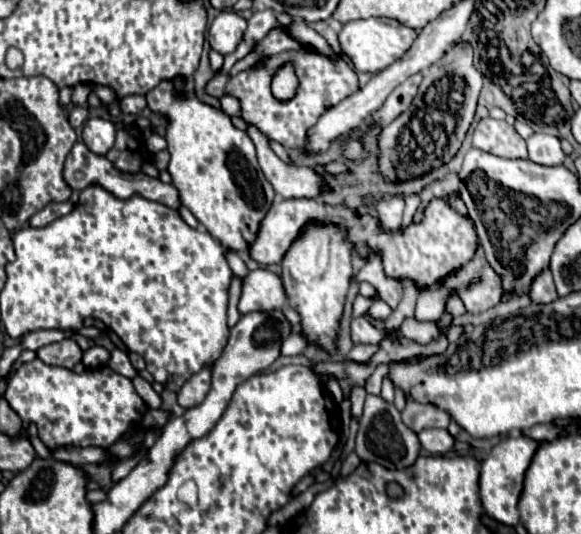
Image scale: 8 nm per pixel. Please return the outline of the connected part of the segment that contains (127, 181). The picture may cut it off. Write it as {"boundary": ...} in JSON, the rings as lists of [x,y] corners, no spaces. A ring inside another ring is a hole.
{"boundary":[[[75,143],[73,149],[69,151],[69,155],[67,155],[67,159],[65,159],[63,177],[65,177],[67,185],[71,185],[71,189],[79,189],[79,191],[83,191],[85,187],[91,187],[91,185],[99,185],[99,187],[103,187],[105,191],[113,193],[117,199],[129,199],[129,197],[133,197],[133,195],[141,195],[141,197],[145,197],[145,199],[165,203],[165,205],[171,207],[171,209],[177,209],[177,207],[181,205],[181,203],[179,203],[177,189],[175,189],[173,185],[165,185],[165,183],[161,183],[159,179],[147,177],[145,173],[123,173],[123,171],[119,171],[107,157],[101,157],[101,155],[91,153],[91,151],[85,147],[85,143]]]}

